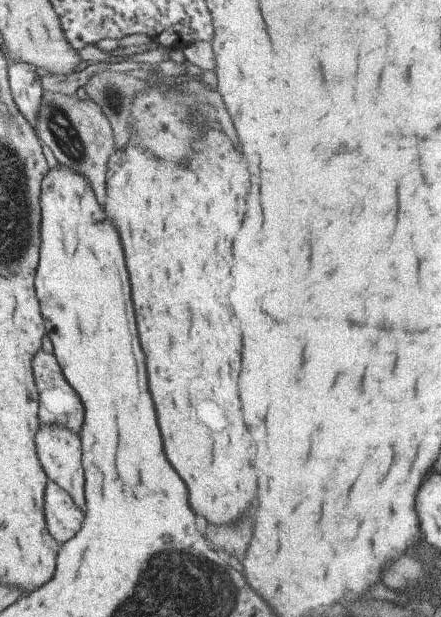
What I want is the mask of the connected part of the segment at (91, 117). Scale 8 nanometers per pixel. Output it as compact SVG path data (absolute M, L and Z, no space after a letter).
M42 91L39 104L35 122L36 127L34 128L38 139L51 150L58 162L57 164L71 167L90 182L96 201L102 206L105 200L107 161L115 150L112 128L108 118L103 114L98 104L88 98L78 98L75 94L63 95L57 92Z

